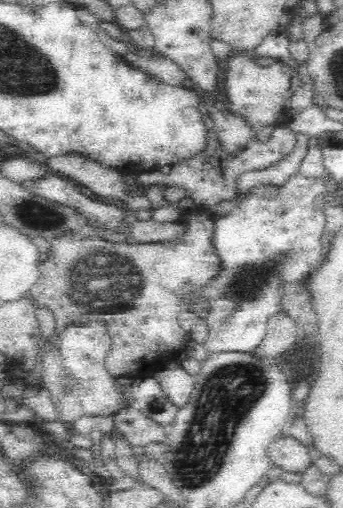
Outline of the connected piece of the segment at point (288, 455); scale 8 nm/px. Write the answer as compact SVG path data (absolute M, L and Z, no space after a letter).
M287 434L269 444L267 458L269 458L269 462L271 462L273 466L281 468L283 474L285 474L285 472L305 474L305 472L313 466L313 464L311 464L311 458L309 458L309 454L307 454L307 448L301 446L297 440L289 438Z

